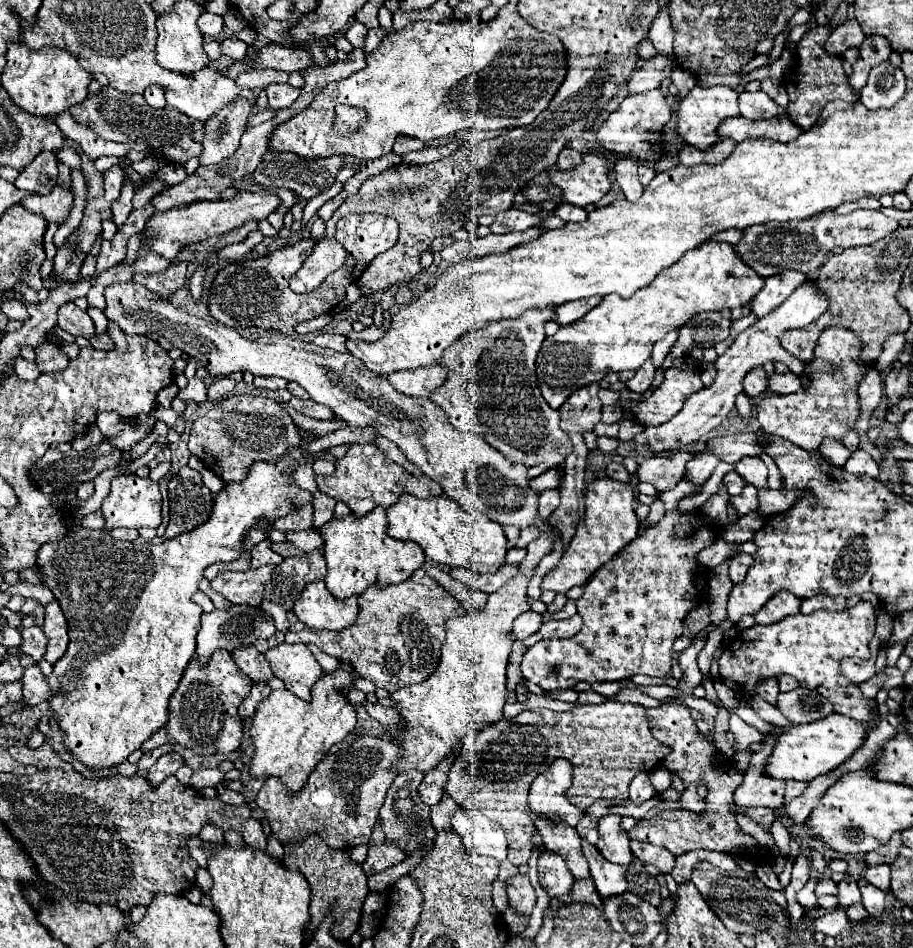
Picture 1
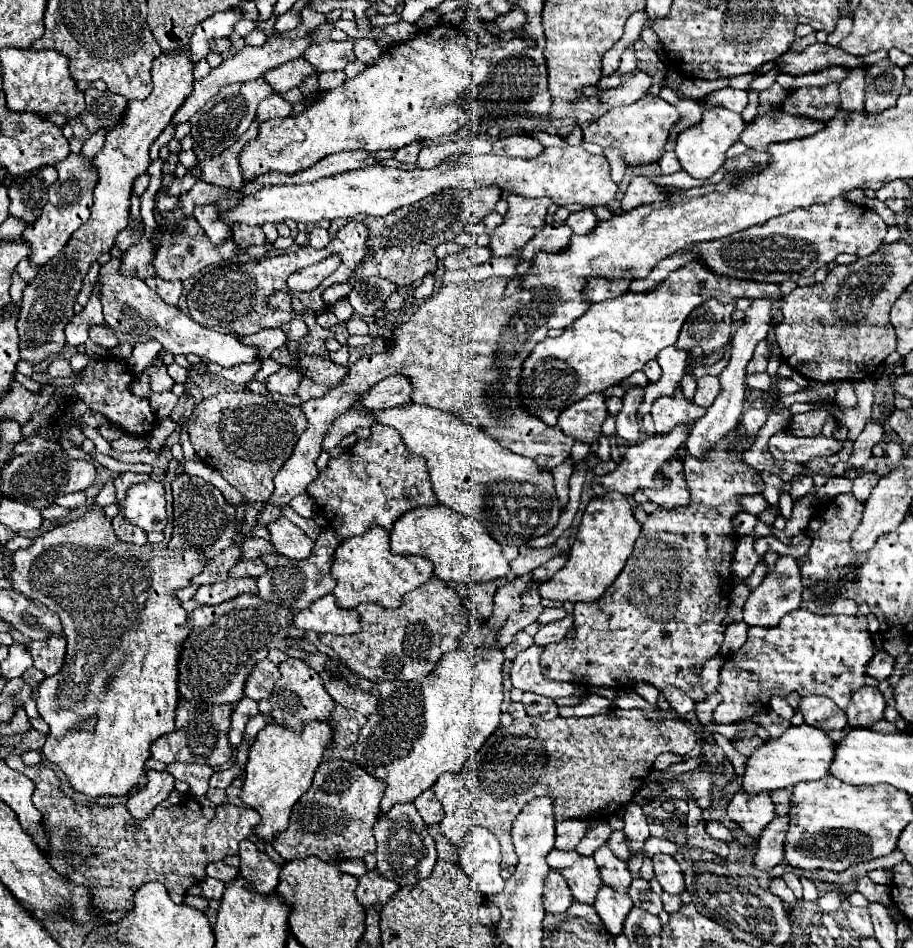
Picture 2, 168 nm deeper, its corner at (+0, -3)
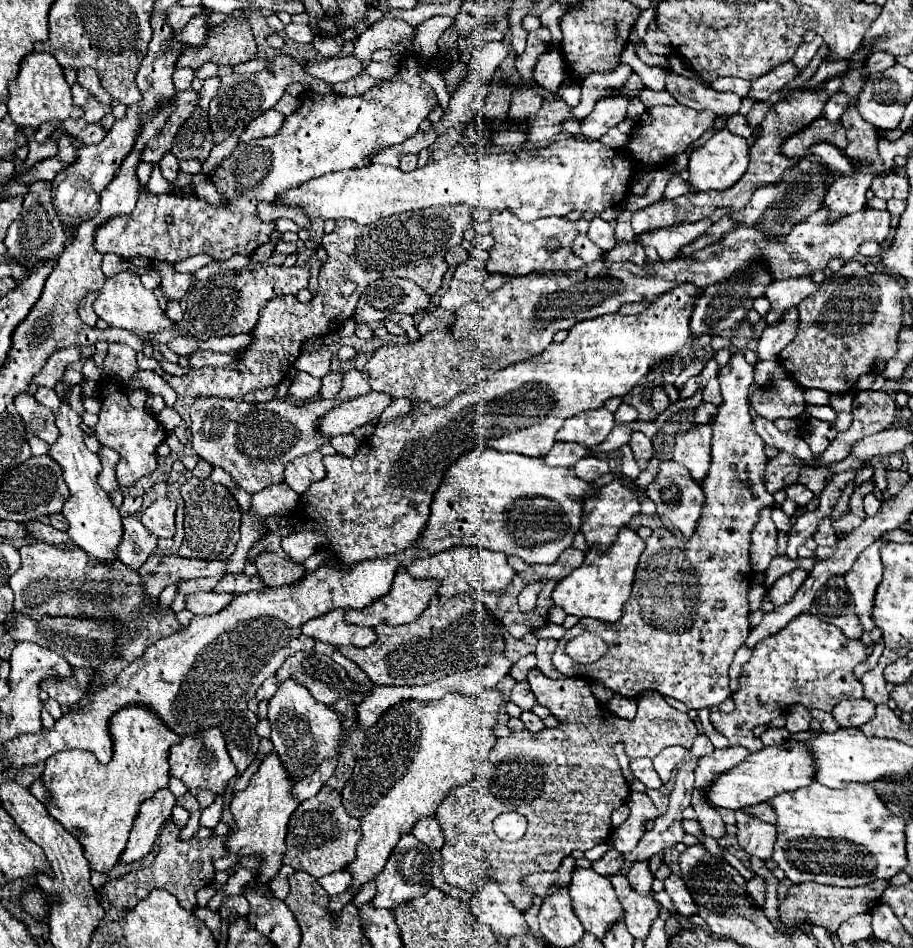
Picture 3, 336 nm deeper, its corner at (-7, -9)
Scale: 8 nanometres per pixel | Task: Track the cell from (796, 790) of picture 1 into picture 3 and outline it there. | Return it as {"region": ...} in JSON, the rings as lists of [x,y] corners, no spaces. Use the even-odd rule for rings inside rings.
{"region":[[[763,802],[763,804],[755,804],[755,806],[747,806],[747,808],[743,808],[747,814],[753,814],[753,816],[757,816],[759,820],[763,820],[763,822],[769,822],[769,824],[775,824],[775,814],[771,812],[771,806],[769,806],[769,802]]]}

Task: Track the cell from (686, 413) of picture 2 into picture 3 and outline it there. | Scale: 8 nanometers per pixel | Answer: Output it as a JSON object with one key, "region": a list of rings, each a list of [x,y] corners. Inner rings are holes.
{"region":[[[693,424],[683,432],[673,446],[671,458],[683,464],[691,476],[701,482],[709,470],[709,448],[711,448],[711,424]]]}

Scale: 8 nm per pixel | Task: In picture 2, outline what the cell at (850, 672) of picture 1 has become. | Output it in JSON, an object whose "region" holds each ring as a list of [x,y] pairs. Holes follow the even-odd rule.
{"region":[[[880,650],[874,654],[874,658],[868,664],[868,676],[876,678],[876,680],[886,680],[886,678],[890,678],[894,664],[896,664],[896,658],[892,658],[888,652]]]}

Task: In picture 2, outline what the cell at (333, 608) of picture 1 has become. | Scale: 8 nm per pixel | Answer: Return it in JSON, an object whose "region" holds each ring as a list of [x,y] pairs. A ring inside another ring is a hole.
{"region":[[[332,594],[322,596],[306,610],[300,610],[292,624],[302,630],[312,630],[316,634],[358,634],[362,630],[356,610],[340,610]]]}

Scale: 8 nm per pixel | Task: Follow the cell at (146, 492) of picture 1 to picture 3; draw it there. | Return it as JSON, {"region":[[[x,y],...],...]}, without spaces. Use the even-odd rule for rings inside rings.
{"region":[[[167,496],[157,498],[151,506],[141,512],[141,522],[147,530],[151,530],[157,538],[173,538],[175,536],[175,502]]]}

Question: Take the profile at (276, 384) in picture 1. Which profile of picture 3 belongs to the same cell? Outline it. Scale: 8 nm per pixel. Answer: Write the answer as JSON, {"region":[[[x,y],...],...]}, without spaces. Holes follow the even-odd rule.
{"region":[[[297,372],[291,386],[289,386],[289,396],[293,398],[301,398],[301,400],[309,400],[313,396],[317,396],[321,388],[321,380],[307,374],[307,372]]]}

